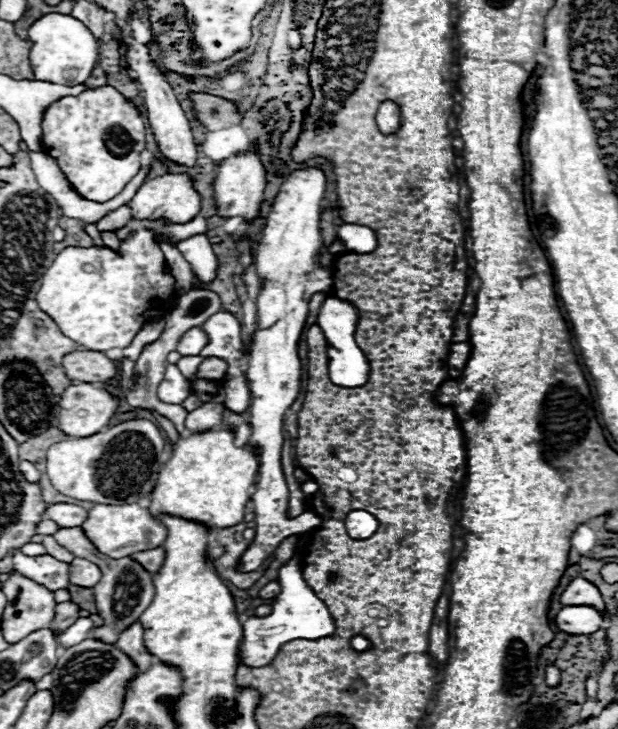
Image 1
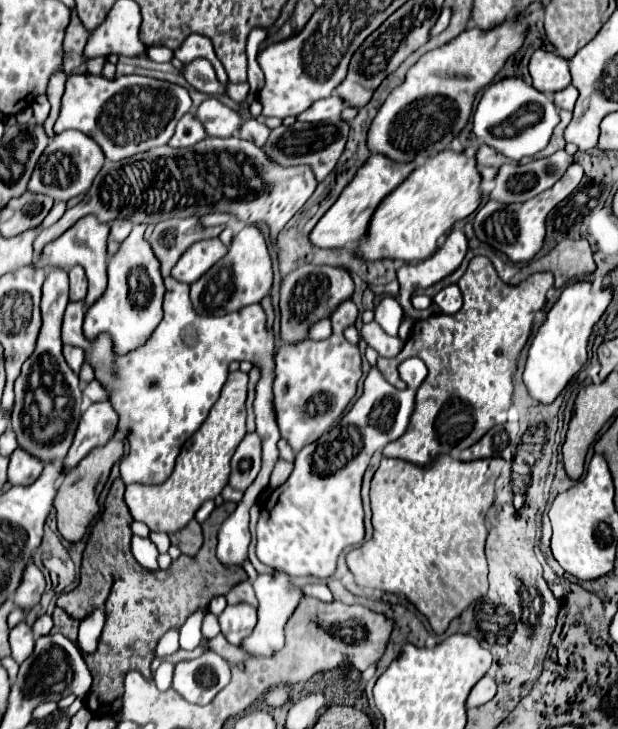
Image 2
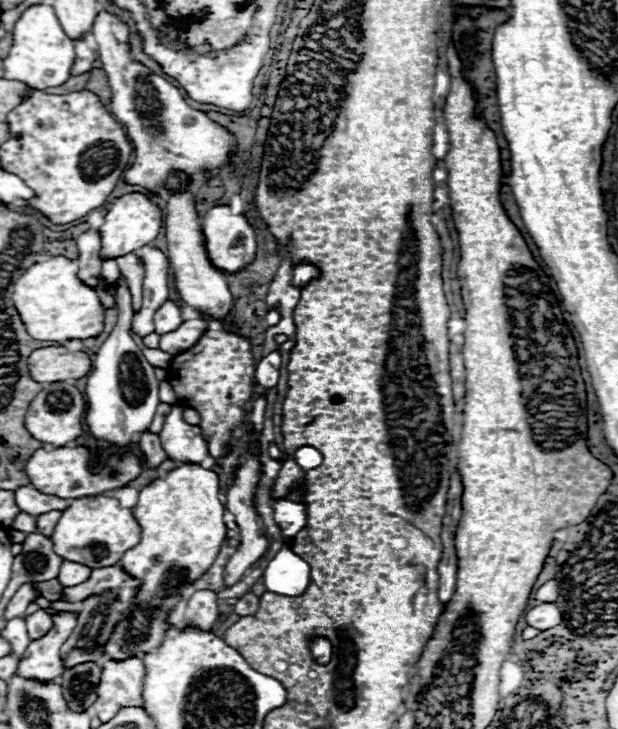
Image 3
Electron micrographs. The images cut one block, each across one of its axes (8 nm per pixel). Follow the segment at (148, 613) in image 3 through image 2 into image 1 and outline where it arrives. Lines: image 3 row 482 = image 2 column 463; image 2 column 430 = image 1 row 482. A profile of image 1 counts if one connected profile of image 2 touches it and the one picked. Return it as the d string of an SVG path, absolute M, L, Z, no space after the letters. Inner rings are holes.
M214 430L214 432L202 432L202 434L192 434L188 438L180 438L178 444L174 446L172 458L158 472L158 482L150 492L148 510L154 518L160 518L162 514L170 514L216 530L230 528L244 518L244 508L250 500L250 488L256 484L256 468L258 468L256 454L252 450L234 446L234 432L230 430Z

